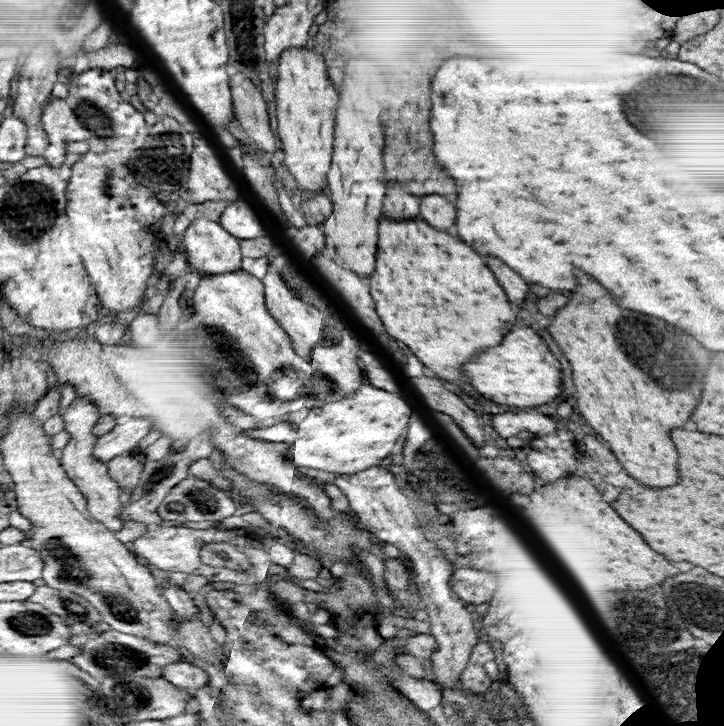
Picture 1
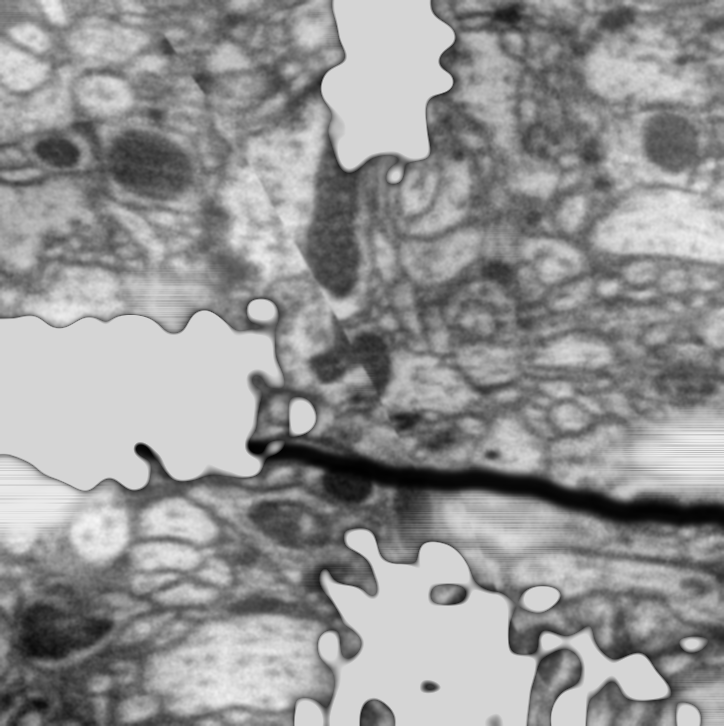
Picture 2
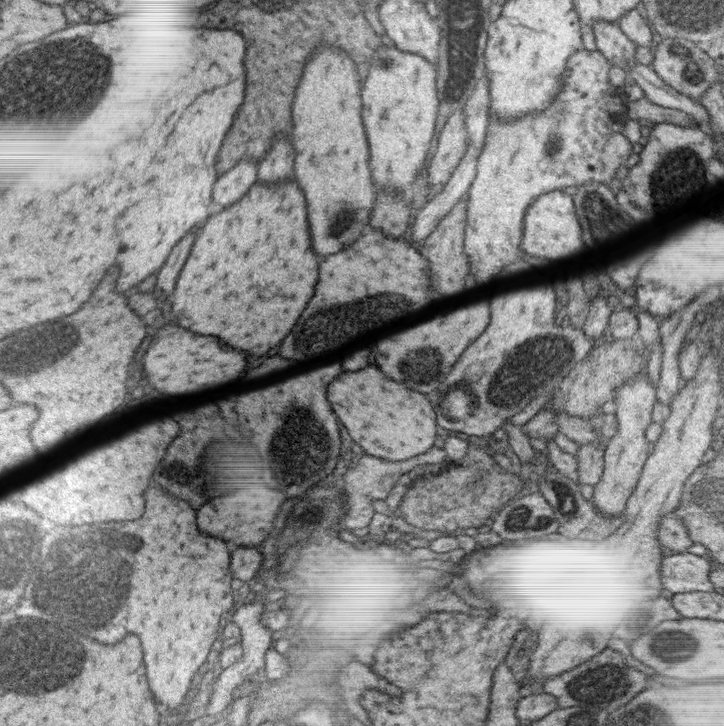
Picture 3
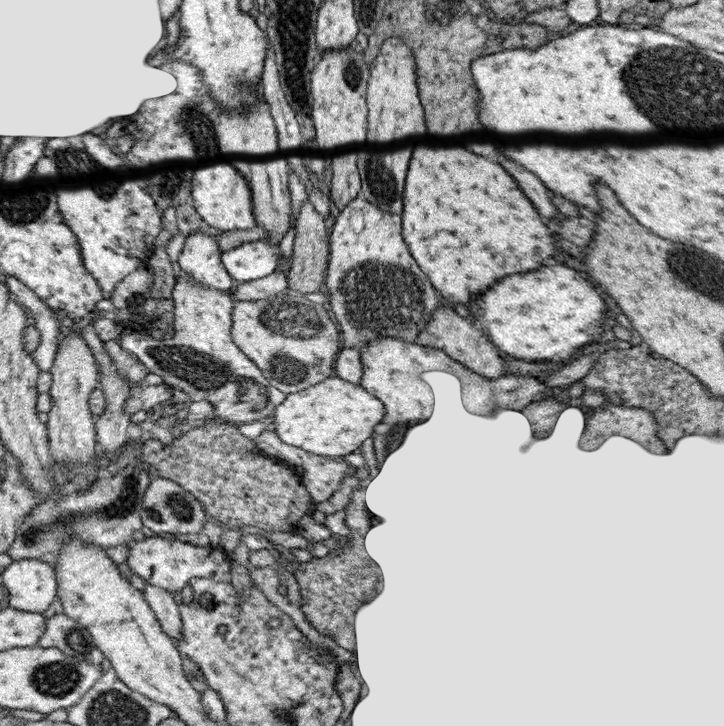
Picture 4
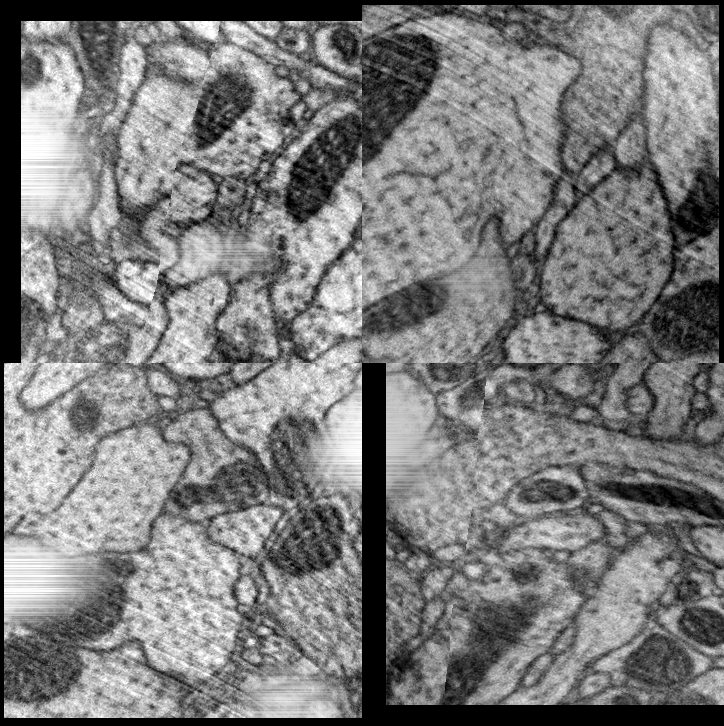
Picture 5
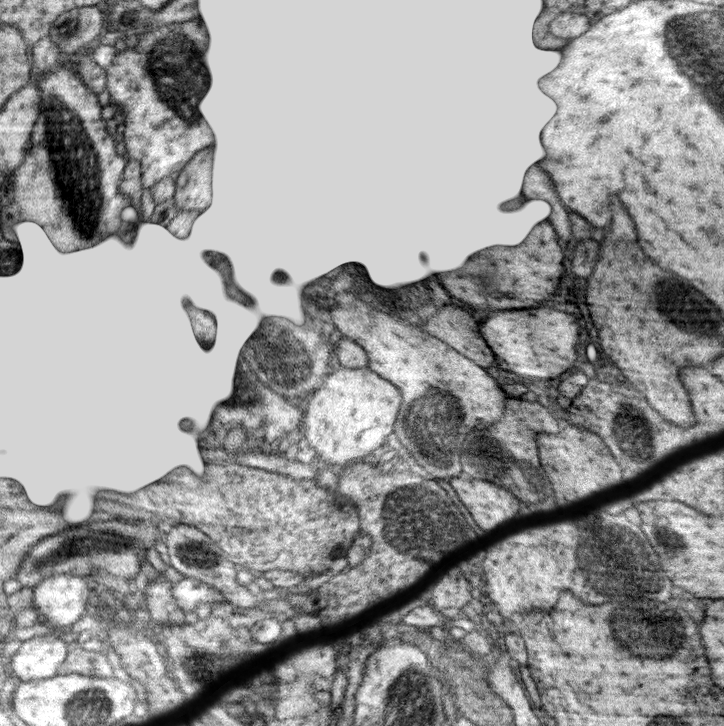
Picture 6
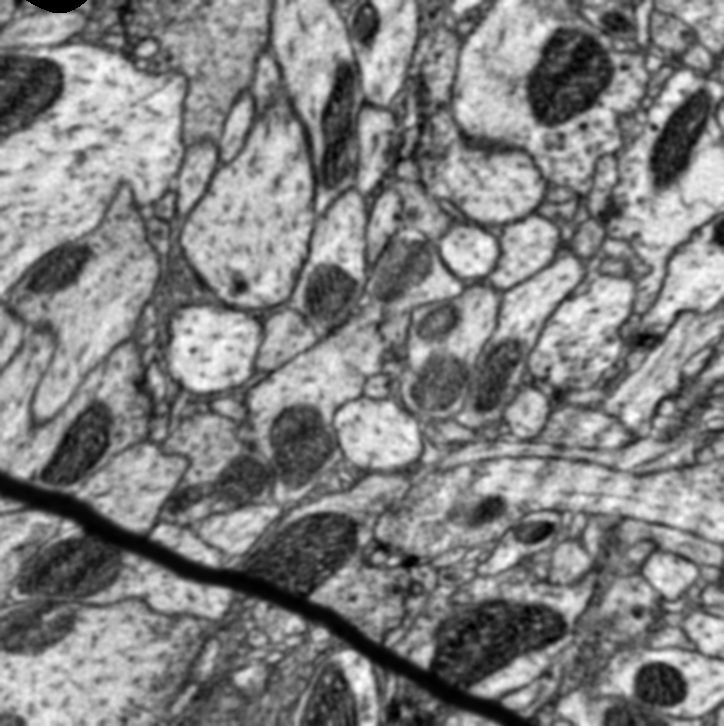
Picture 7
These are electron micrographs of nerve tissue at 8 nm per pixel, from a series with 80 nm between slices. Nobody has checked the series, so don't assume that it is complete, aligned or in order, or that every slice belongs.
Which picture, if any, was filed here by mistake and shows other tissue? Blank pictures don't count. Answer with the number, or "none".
2

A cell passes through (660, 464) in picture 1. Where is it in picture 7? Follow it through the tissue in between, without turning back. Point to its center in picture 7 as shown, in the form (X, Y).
(89, 303)

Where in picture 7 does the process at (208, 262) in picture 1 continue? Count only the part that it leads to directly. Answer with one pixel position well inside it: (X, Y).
(527, 243)

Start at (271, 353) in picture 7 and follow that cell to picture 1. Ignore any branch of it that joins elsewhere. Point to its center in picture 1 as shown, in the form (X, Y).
(429, 391)

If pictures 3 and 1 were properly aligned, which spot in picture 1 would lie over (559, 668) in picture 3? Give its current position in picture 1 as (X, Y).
(156, 641)

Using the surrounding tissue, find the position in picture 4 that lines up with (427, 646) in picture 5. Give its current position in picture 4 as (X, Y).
(301, 635)

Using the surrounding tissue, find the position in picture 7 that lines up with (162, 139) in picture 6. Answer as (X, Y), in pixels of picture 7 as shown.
(577, 145)

